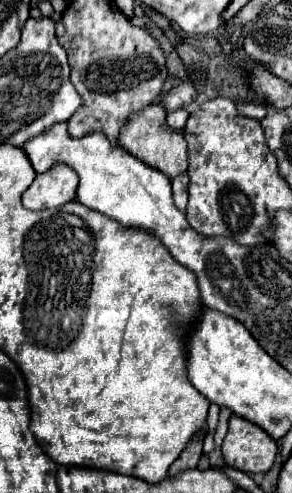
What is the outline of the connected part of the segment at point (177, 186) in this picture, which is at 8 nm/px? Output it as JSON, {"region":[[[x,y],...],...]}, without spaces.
{"region":[[[180,174],[172,180],[172,194],[174,194],[176,208],[184,212],[188,204],[188,174]]]}

